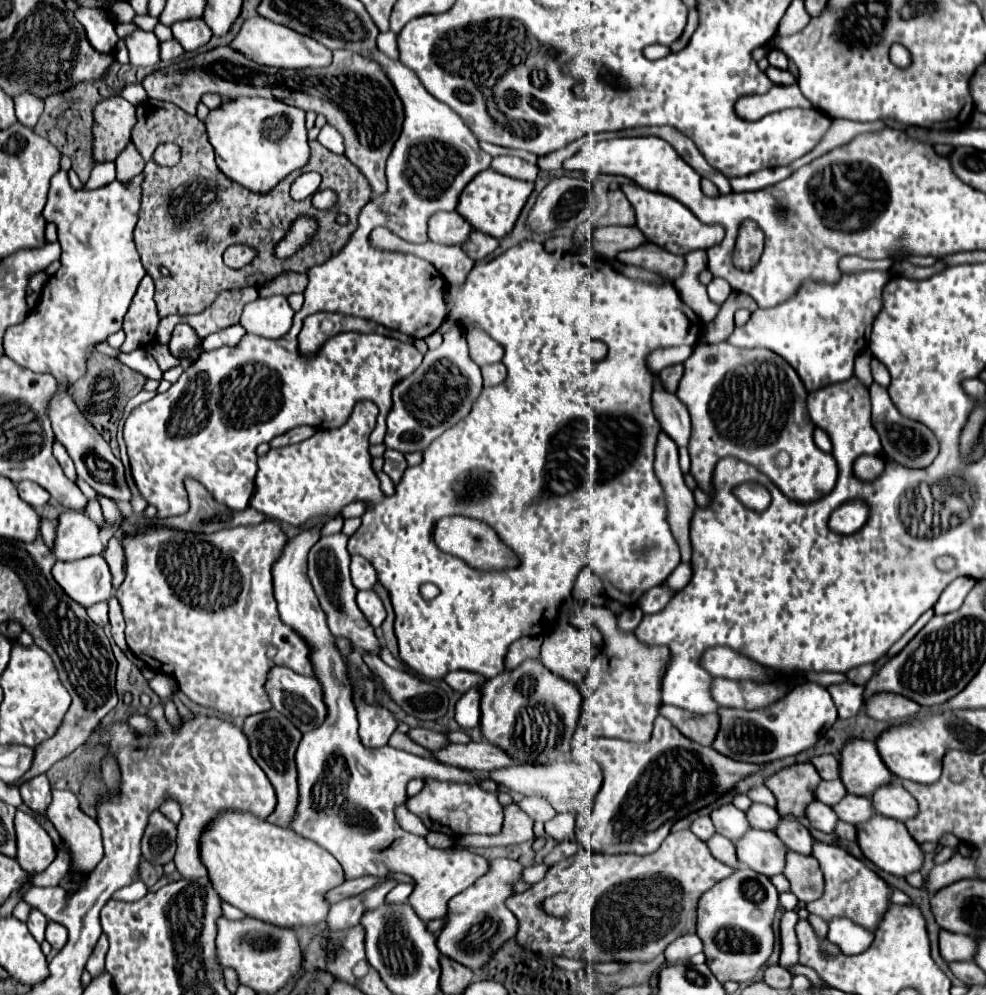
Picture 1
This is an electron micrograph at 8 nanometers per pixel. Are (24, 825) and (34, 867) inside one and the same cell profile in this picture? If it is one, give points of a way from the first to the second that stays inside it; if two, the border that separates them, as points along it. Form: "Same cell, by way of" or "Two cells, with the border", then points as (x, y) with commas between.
Same cell, by way of (25, 849)

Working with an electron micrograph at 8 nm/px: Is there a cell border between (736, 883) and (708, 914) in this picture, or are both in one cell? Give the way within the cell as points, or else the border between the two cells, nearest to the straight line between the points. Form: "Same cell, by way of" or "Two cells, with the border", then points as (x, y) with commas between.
Same cell, by way of (718, 905)

